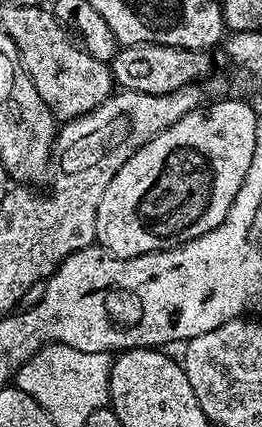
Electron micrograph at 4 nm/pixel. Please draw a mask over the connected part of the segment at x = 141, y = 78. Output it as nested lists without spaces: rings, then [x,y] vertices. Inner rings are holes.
[[[143,42],[133,46],[121,45],[120,51],[110,63],[112,80],[117,87],[146,92],[147,94],[165,95],[201,81],[210,70],[211,55],[207,51],[182,49],[172,45],[158,45]]]

